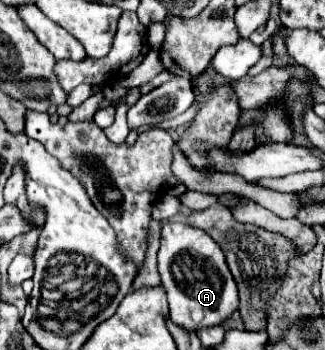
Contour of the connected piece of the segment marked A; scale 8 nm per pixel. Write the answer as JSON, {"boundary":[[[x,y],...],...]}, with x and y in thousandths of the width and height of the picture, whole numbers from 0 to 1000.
{"boundary":[[[505,634],[498,697],[486,720],[486,771],[517,840],[523,909],[542,931],[603,949],[634,931],[689,920],[732,886],[726,806],[689,749],[671,697],[634,663],[554,634]]]}

